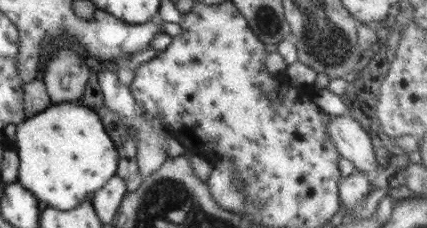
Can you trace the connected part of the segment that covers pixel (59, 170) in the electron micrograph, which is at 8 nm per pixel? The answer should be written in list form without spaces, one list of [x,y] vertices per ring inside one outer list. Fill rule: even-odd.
[[[69,101],[56,105],[26,118],[16,125],[16,146],[20,158],[17,181],[35,194],[37,200],[47,202],[48,207],[69,211],[81,204],[89,194],[99,190],[109,178],[116,175],[119,164],[119,153],[113,139],[109,137],[99,115],[85,106],[75,106]]]

